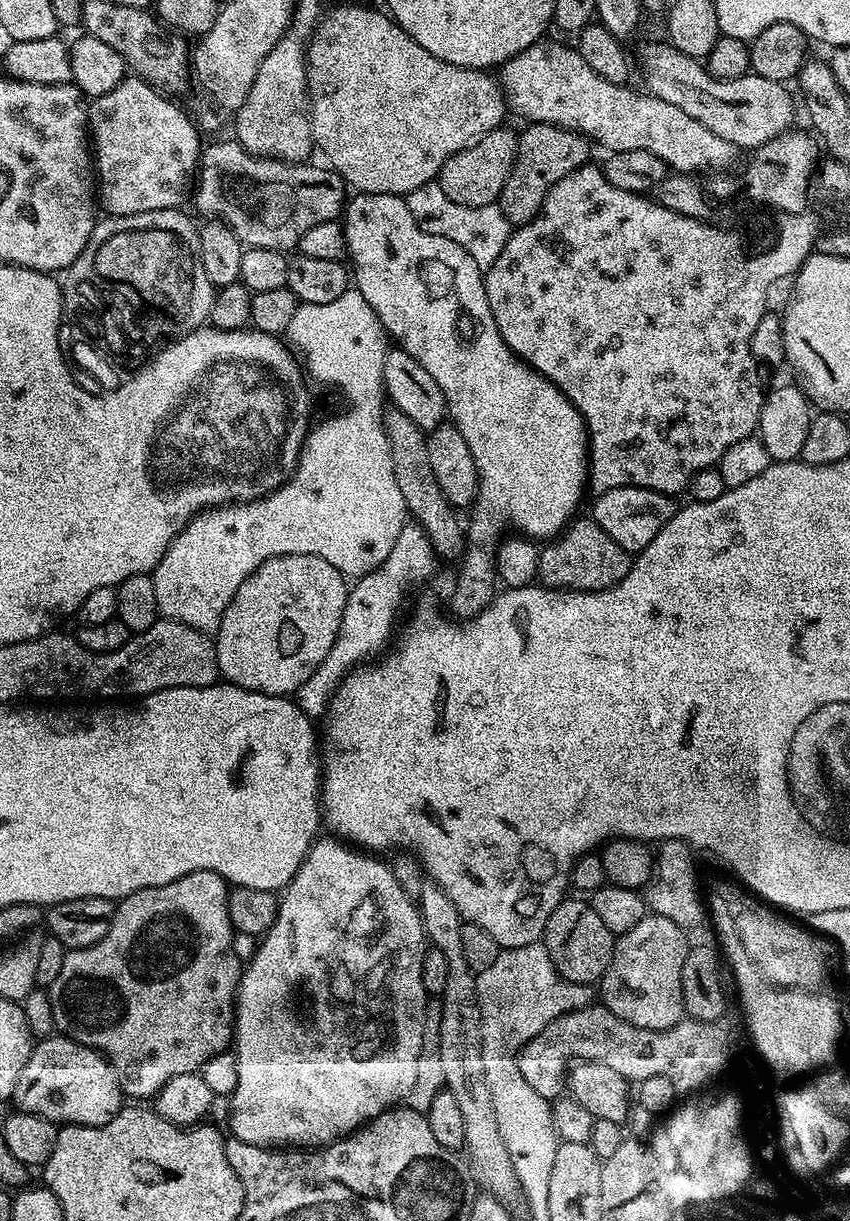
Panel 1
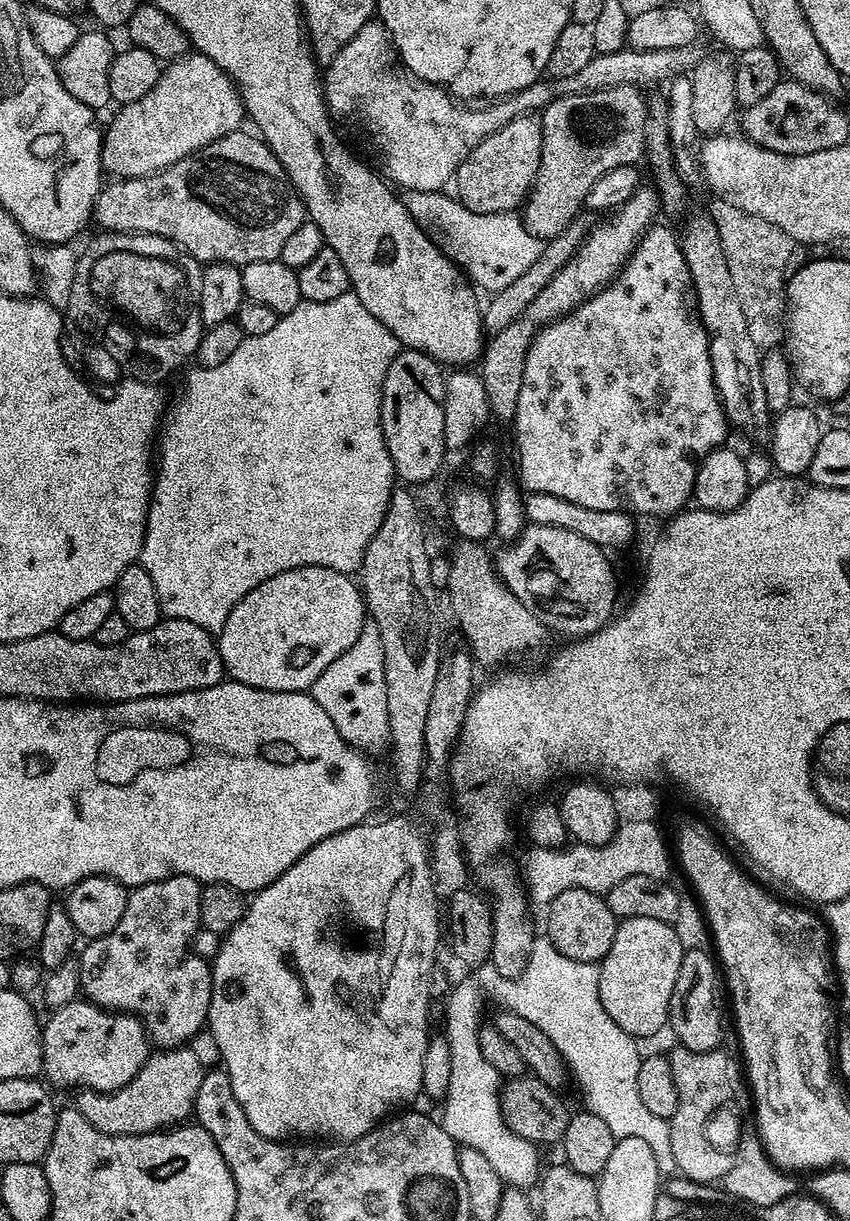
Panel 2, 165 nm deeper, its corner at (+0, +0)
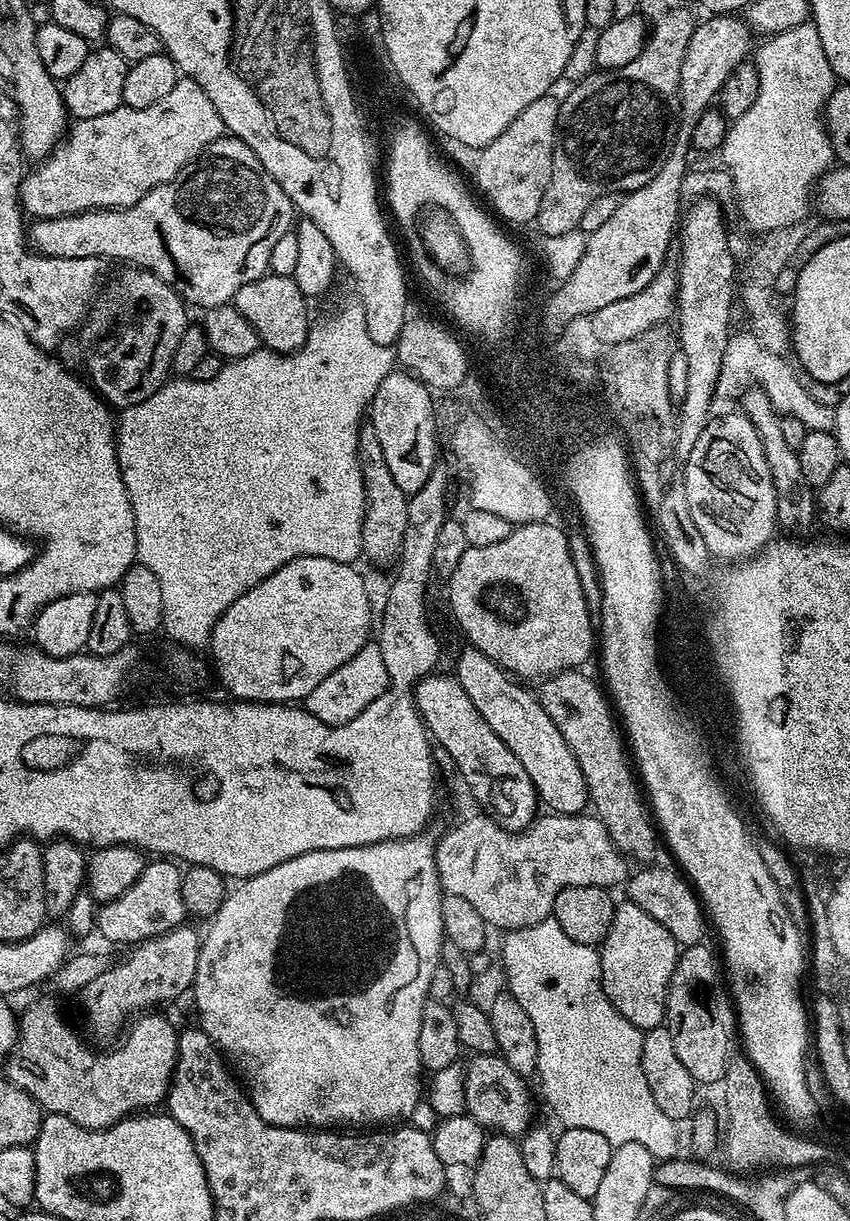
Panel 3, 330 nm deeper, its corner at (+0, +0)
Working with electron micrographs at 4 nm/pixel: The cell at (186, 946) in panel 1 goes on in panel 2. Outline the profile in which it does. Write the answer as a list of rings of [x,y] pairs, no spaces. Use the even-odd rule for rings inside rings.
[[[171,876],[165,880],[151,880],[150,883],[144,884],[141,888],[131,889],[128,893],[128,901],[126,902],[126,910],[122,914],[122,918],[118,921],[118,926],[114,926],[114,930],[110,930],[110,934],[106,934],[97,940],[87,941],[83,945],[82,951],[78,956],[80,966],[80,991],[87,999],[99,1008],[107,1008],[109,1012],[115,1014],[118,1012],[127,1012],[129,1016],[136,1016],[144,1024],[144,1029],[148,1031],[148,1039],[157,1049],[179,1048],[187,1045],[193,1036],[205,1031],[208,1022],[208,1011],[210,1010],[210,994],[212,993],[212,970],[207,959],[192,951],[190,945],[195,937],[197,929],[200,928],[200,889],[202,885],[200,881],[190,878],[189,876]]]

